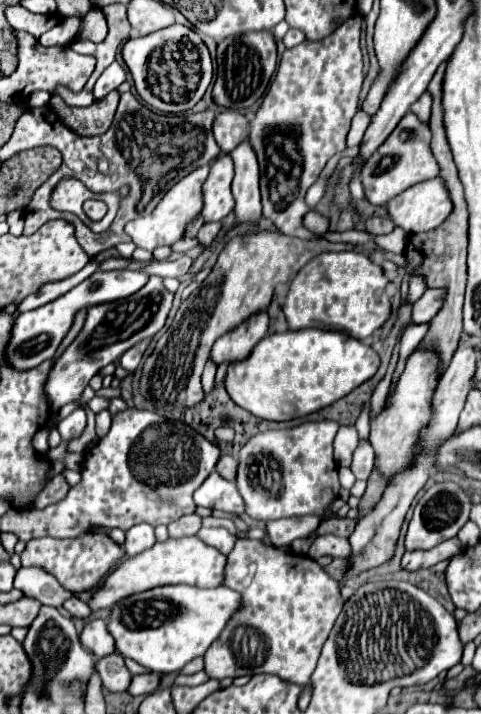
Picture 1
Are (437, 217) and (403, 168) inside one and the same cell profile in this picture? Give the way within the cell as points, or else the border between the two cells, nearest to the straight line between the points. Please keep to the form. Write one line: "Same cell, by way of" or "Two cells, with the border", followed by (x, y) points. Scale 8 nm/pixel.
Two cells, with the border (385, 207), (388, 205), (388, 202), (392, 201), (392, 198), (401, 194), (410, 186), (415, 186), (420, 182), (431, 180), (440, 175)

